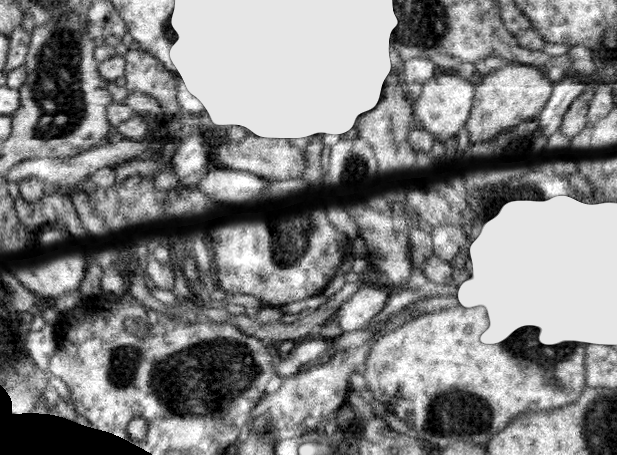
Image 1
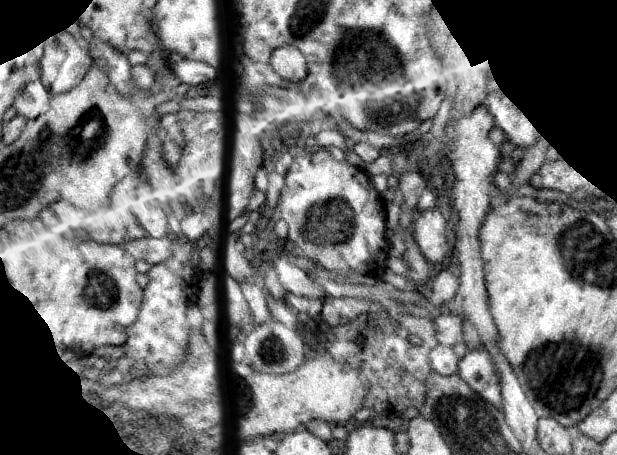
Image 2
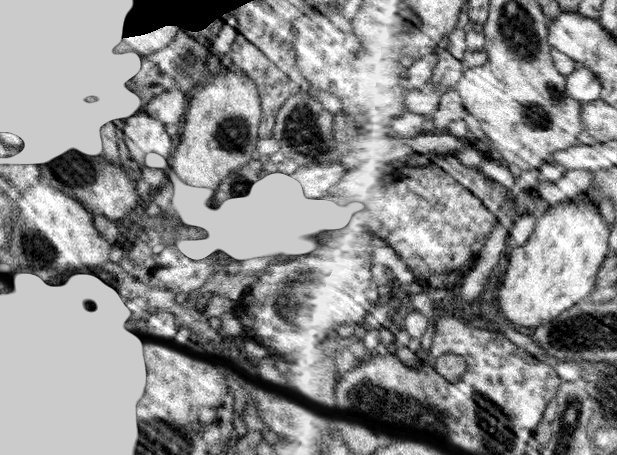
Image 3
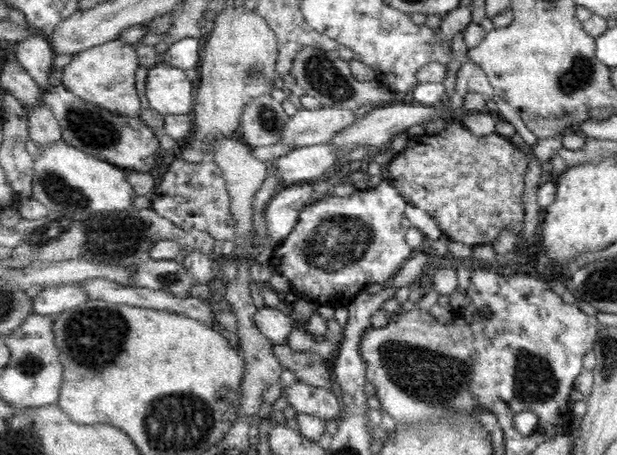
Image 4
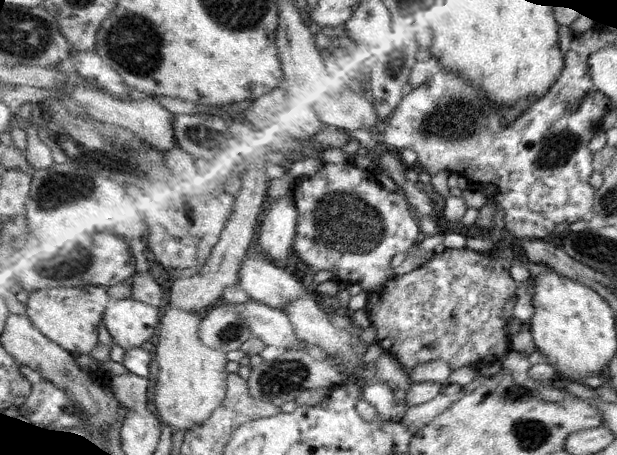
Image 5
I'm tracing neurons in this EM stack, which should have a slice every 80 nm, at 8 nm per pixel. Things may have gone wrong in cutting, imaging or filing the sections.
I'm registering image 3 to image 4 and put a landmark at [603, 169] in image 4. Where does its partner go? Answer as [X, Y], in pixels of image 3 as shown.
[582, 204]

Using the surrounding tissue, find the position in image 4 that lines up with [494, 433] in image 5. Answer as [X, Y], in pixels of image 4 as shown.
[549, 72]

